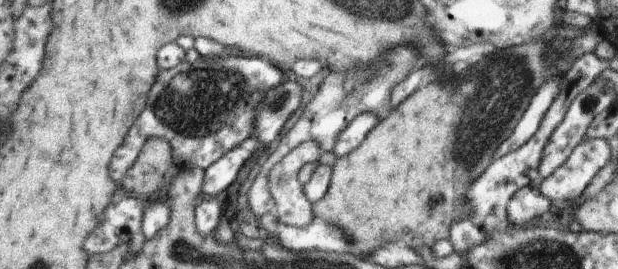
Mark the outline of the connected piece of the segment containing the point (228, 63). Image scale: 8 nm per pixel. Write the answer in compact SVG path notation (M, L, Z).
M231 51L231 55L212 58L199 57L192 62L179 62L174 68L159 70L148 91L143 113L131 125L119 149L113 153L109 163L109 175L119 186L124 175L136 160L143 144L151 138L161 138L170 145L172 161L180 169L193 166L205 169L230 149L247 139L254 131L255 108L260 104L263 94L281 84L282 68L265 58Z

